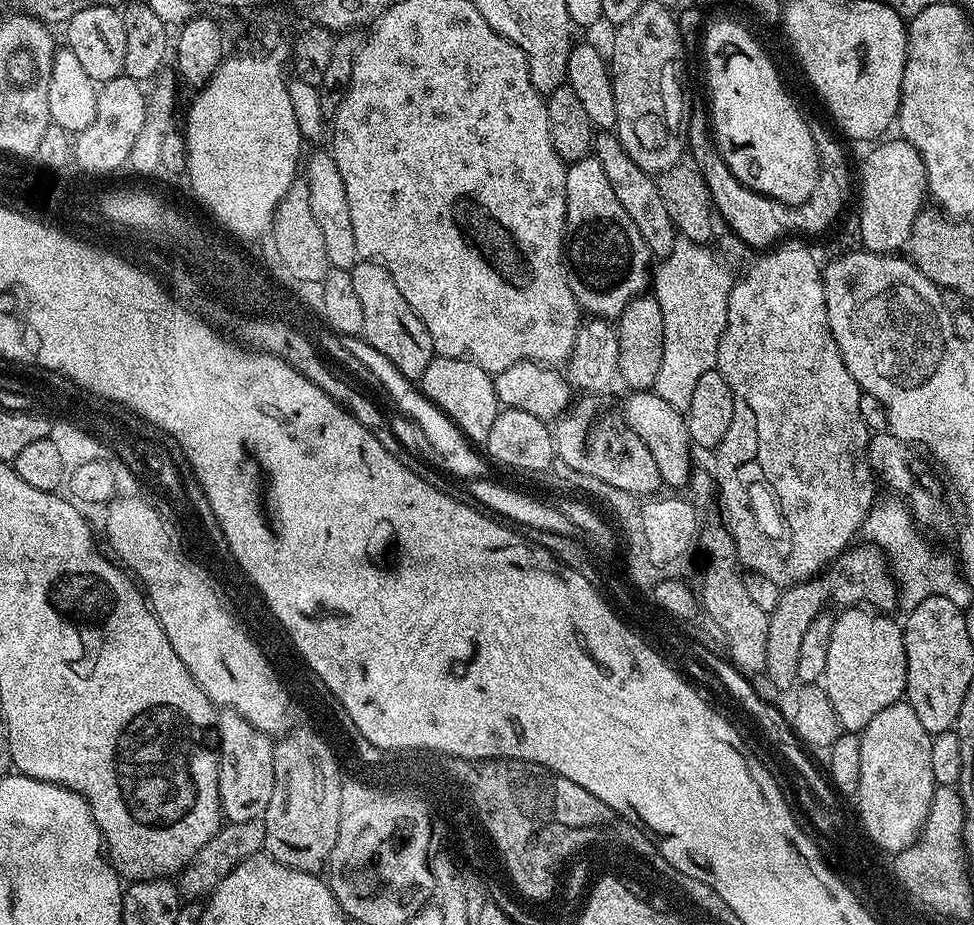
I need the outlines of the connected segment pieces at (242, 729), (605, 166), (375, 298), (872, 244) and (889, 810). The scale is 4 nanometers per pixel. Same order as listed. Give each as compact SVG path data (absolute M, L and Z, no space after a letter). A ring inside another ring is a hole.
M232 708L223 709L217 715L215 731L218 733L218 755L220 769L218 770L218 790L220 791L220 811L223 819L228 822L250 822L263 817L266 806L270 806L270 798L274 794L274 772L272 771L272 740L264 732L259 732L254 726L242 718Z
M597 131L591 151L596 160L602 162L602 170L610 182L610 187L614 189L618 203L622 205L622 210L626 210L626 214L630 214L634 226L638 226L638 234L642 234L642 242L646 242L648 251L656 258L668 257L678 231L670 213L666 211L666 202L662 202L662 194L658 190L653 173L634 166L634 160L630 158L630 154L626 154L626 150L622 150L622 142L611 131Z
M361 260L350 269L354 278L354 291L358 302L362 305L362 337L374 346L383 357L388 358L412 381L419 381L420 376L430 366L433 358L430 334L424 323L410 310L410 302L402 298L394 278L390 278L390 270L386 266L378 266L369 260Z
M885 139L869 147L872 149L860 164L858 219L862 226L864 248L870 252L899 253L907 245L914 222L925 207L924 200L928 196L928 179L922 154L910 142L895 139Z
M906 702L891 704L886 706L886 710L874 714L874 718L870 718L870 722L859 735L864 739L865 781L861 808L864 810L865 824L872 836L880 838L885 843L885 847L901 848L912 840L922 819L926 819L930 814L930 802L938 787L934 769L930 767L932 736L926 730L926 726L918 722L918 714L914 714L914 710Z

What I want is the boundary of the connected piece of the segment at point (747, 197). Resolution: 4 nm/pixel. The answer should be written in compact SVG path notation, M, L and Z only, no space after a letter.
M700 100L691 101L686 112L686 152L690 157L701 178L706 182L708 197L712 199L712 207L715 215L725 220L727 231L737 235L749 249L768 250L777 243L776 232L780 232L780 220L776 220L776 208L768 204L771 199L763 196L761 192L754 191L738 179L726 166L724 156L716 146L712 125L710 123L710 112Z

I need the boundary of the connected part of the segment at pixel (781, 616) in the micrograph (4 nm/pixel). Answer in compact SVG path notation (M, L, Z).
M864 542L861 545L861 548L852 546L841 552L819 576L806 580L803 584L785 587L781 591L778 606L774 606L774 610L768 613L766 666L763 671L763 675L768 676L774 687L791 689L797 683L796 667L802 637L818 613L832 606L828 604L840 604L841 609L865 604L881 614L891 613L891 608L897 607L896 577L892 575L887 557L874 544Z

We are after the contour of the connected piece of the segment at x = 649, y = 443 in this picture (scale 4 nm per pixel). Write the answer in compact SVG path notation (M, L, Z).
M653 390L629 391L623 400L622 419L630 430L634 430L634 434L638 434L638 438L642 438L642 442L646 442L646 450L650 450L654 462L658 462L661 481L667 487L669 484L672 490L686 487L688 475L692 472L692 462L694 462L694 445L688 436L685 413L660 398Z

